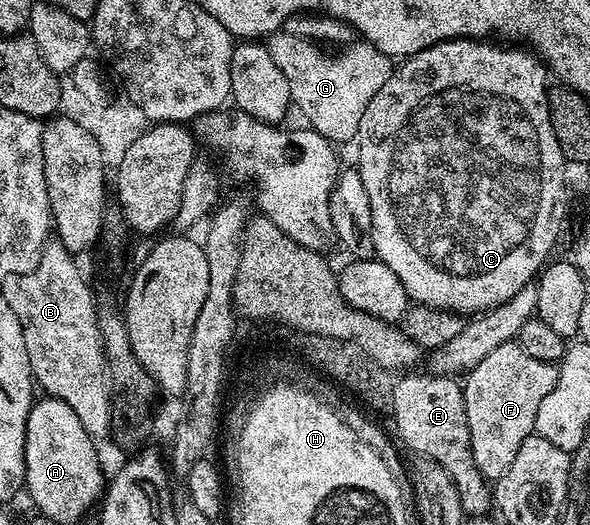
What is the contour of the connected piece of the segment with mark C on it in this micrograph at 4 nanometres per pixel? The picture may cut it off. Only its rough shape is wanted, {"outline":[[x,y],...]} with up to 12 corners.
{"outline":[[447,38],[362,116],[376,258],[479,316],[568,210],[550,71]]}

